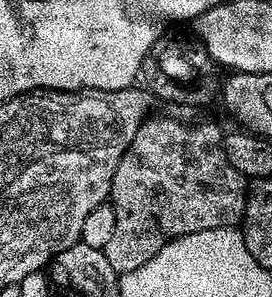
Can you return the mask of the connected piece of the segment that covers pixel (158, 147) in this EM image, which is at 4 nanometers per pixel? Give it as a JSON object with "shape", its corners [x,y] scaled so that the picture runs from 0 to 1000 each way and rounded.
{"shape":[[[570,387],[511,421],[489,481],[452,515],[423,569],[401,640],[397,680],[423,704],[423,788],[379,842],[408,906],[423,906],[434,929],[482,919],[482,906],[511,906],[511,892],[540,892],[540,879],[555,879],[555,865],[570,865],[570,852],[585,852],[625,805],[732,785],[746,771],[871,764],[901,717],[908,606],[871,579],[864,556],[849,556],[849,542],[835,542],[835,515],[816,492],[820,441],[783,414]]]}

